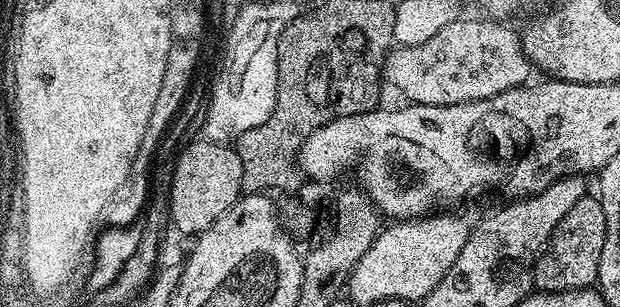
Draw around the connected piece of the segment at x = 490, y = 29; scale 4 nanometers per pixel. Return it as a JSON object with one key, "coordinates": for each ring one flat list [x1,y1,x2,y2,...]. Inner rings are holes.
{"coordinates":[[465,18,446,23,427,43,392,49,381,67,386,85,388,82,400,90,408,103,417,106,465,104,524,85,530,79,531,65,524,56,520,35,496,19]]}

